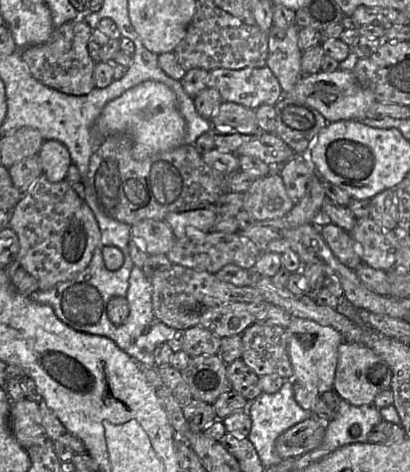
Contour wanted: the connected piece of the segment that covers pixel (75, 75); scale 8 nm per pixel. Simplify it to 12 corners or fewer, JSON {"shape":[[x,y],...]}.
{"shape":[[83,16],[21,49],[33,77],[65,94],[95,87]]}

